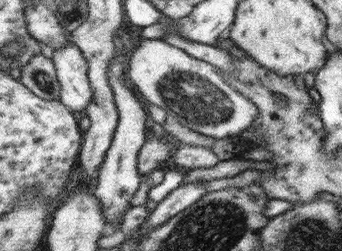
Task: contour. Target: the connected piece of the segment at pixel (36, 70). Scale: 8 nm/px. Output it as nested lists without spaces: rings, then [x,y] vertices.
[[[41,53],[22,67],[19,80],[42,99],[52,101],[60,97],[61,85],[56,77],[54,62]]]

